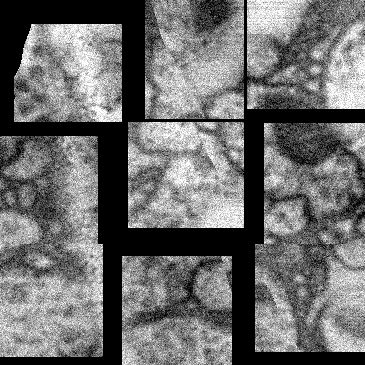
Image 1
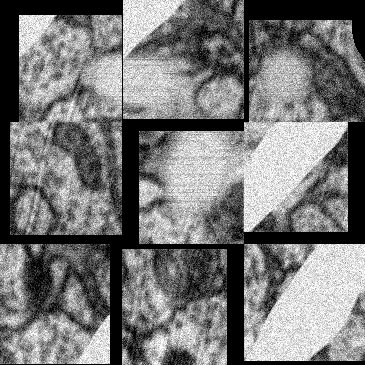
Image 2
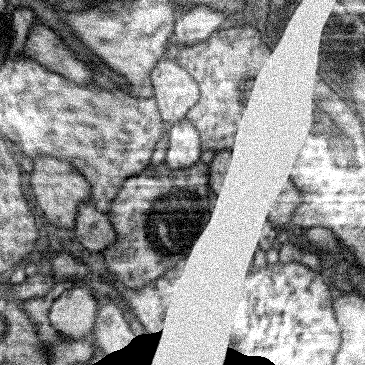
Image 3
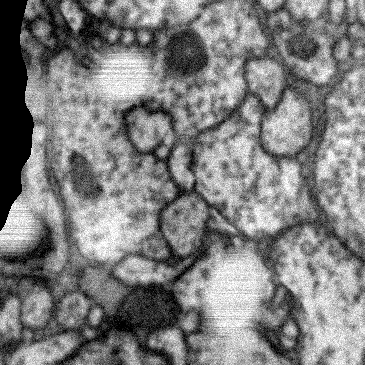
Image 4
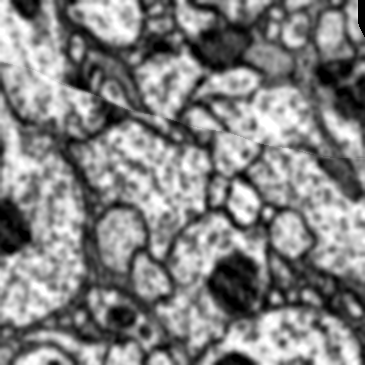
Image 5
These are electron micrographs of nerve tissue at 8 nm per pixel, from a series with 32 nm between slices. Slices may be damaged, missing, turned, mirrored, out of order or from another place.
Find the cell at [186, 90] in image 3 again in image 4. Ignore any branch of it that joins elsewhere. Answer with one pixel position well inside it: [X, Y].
[183, 222]

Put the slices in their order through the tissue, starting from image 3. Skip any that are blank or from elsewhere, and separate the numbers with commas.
3, 2, 1, 5, 4

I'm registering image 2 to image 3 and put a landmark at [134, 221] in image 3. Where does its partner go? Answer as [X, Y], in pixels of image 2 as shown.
[142, 256]

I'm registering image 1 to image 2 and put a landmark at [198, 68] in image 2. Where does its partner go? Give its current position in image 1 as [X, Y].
[322, 263]

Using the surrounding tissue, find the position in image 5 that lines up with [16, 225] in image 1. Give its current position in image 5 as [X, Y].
[130, 20]

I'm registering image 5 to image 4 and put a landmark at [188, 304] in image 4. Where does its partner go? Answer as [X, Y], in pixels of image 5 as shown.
[182, 58]

